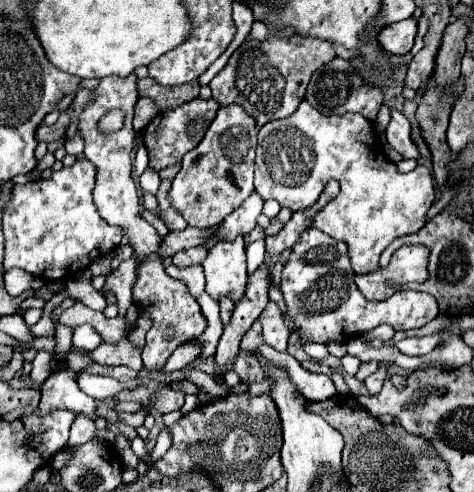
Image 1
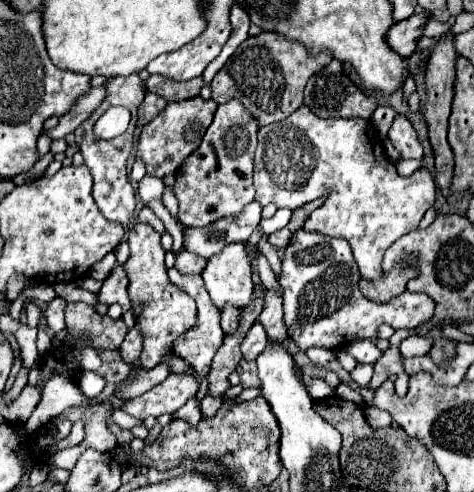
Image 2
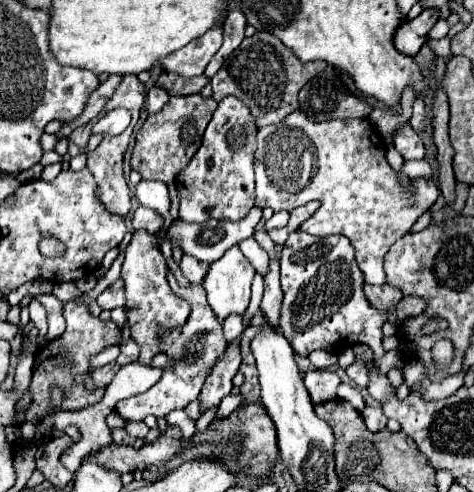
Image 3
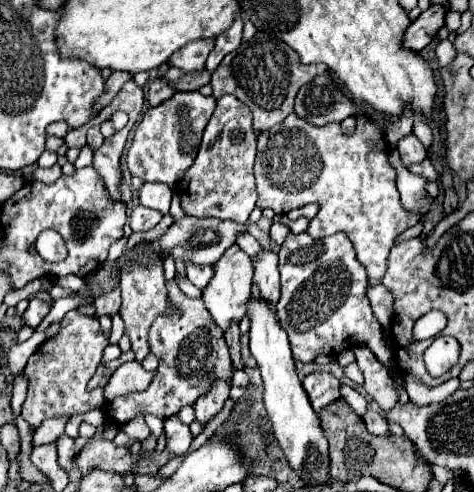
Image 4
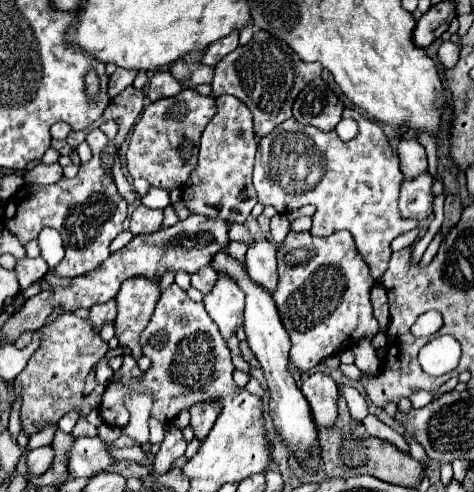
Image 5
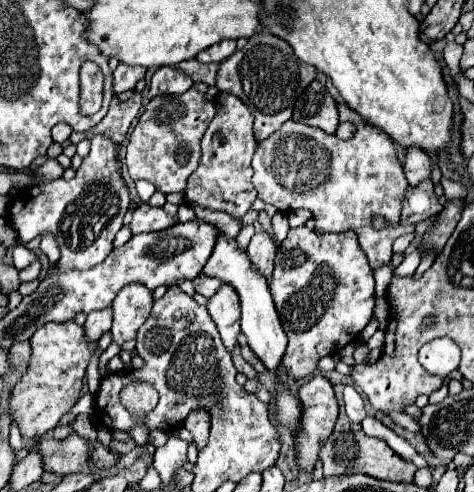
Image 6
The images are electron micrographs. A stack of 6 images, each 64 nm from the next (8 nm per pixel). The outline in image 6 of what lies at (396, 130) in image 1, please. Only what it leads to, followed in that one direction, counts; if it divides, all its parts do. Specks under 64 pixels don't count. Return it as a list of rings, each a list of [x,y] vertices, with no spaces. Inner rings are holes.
[[[418,148],[406,150],[404,174],[406,174],[406,180],[412,186],[418,186],[420,182],[430,180],[432,178],[432,162],[430,162],[430,156],[426,152],[418,150]]]

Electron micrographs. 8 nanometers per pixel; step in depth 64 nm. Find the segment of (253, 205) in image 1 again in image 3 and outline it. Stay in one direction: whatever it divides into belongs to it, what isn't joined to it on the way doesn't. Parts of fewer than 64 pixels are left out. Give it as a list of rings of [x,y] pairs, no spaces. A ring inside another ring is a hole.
[[[252,208],[250,214],[244,218],[244,220],[238,220],[238,222],[230,222],[230,220],[208,220],[204,224],[188,224],[184,220],[176,220],[172,222],[172,226],[168,228],[168,238],[172,242],[172,246],[176,244],[184,254],[190,254],[194,256],[196,260],[200,262],[216,262],[230,246],[238,244],[240,240],[244,238],[250,238],[252,232],[254,232],[254,226],[260,222],[262,218],[262,210],[260,208]]]

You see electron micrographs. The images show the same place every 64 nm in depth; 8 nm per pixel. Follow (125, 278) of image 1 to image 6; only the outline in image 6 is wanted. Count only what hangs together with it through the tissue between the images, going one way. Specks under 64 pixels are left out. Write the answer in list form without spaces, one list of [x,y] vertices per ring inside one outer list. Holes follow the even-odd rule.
[[[110,308],[90,312],[88,318],[86,318],[86,324],[84,324],[86,338],[88,338],[92,344],[98,342],[98,338],[110,330],[110,324],[112,324],[112,310],[110,310]]]

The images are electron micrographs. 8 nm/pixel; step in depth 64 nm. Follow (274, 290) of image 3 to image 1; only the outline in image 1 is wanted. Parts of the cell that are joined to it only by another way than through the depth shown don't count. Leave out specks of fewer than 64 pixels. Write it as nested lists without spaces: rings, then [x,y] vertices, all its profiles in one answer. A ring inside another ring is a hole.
[[[270,300],[258,320],[260,320],[260,324],[262,324],[264,342],[270,344],[272,348],[276,348],[278,352],[286,352],[290,328],[288,328],[288,324],[286,324],[286,320],[284,320],[284,314],[282,314],[280,308],[276,306],[276,302]]]

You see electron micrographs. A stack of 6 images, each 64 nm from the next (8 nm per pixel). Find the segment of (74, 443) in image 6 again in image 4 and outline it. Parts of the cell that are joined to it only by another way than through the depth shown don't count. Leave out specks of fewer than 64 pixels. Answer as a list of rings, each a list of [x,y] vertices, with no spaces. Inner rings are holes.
[[[100,436],[86,440],[76,454],[76,466],[80,468],[82,476],[92,468],[126,474],[128,470],[132,470],[136,460],[138,458],[132,458],[128,448],[118,448],[114,442],[108,442]]]

